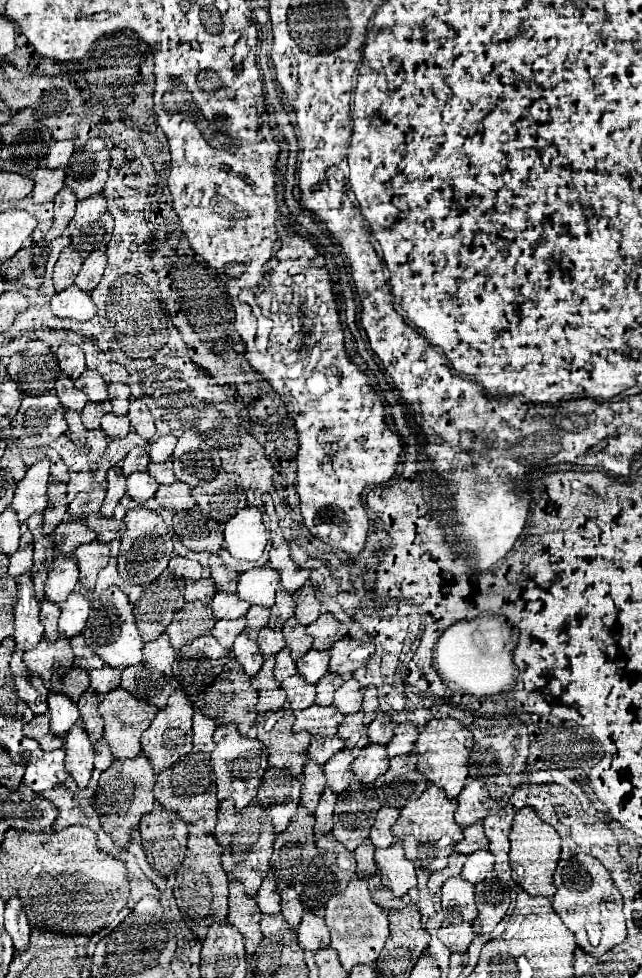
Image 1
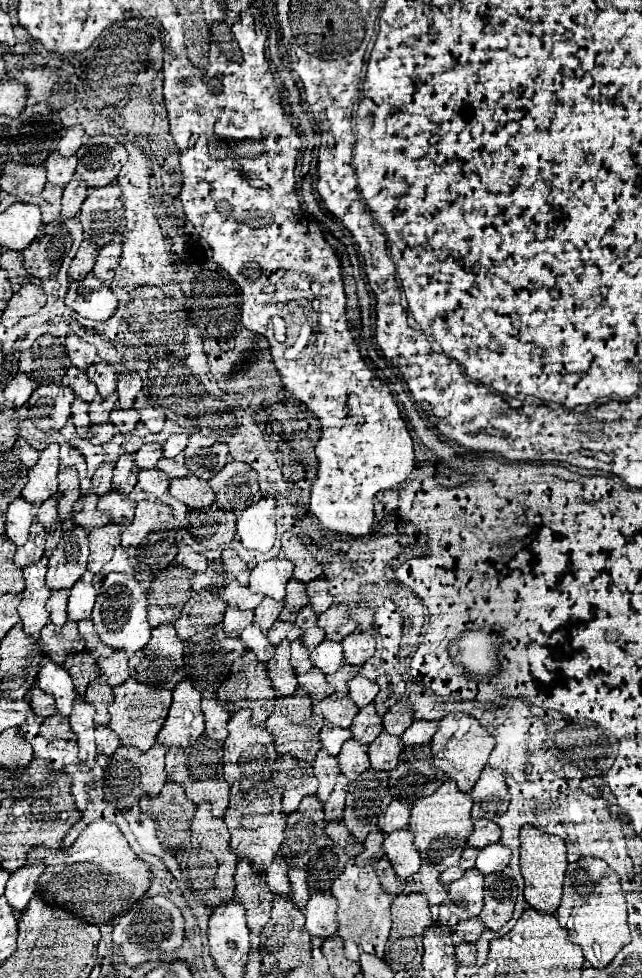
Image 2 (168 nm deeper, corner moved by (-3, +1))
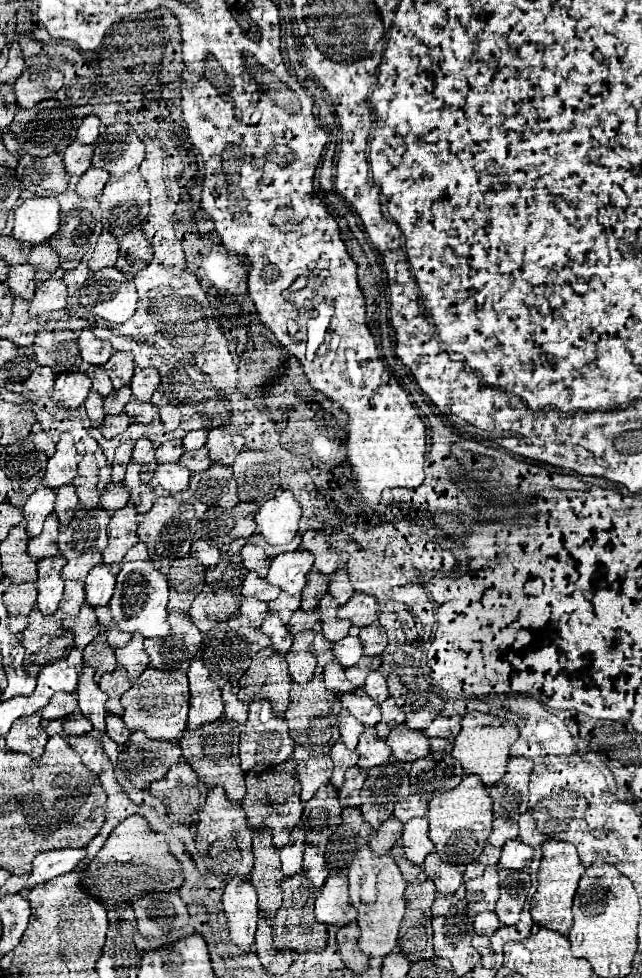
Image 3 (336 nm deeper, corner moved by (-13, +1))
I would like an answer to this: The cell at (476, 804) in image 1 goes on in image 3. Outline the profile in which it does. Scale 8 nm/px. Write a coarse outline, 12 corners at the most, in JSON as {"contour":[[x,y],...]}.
{"contour":[[509,759],[507,773],[489,791],[495,817],[527,811],[533,763]]}

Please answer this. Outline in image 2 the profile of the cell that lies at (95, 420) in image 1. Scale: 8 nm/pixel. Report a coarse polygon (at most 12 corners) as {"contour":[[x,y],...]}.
{"contour":[[117,394],[99,395],[89,403],[92,424],[105,422],[113,410]]}

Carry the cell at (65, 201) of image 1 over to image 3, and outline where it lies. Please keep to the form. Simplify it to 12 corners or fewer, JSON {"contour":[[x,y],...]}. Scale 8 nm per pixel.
{"contour":[[91,167],[79,179],[75,193],[83,199],[103,191],[109,173]]}

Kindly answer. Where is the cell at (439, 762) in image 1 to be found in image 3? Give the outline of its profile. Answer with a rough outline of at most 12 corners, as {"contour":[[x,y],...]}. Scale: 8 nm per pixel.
{"contour":[[463,715],[451,757],[491,787],[501,779],[517,727]]}

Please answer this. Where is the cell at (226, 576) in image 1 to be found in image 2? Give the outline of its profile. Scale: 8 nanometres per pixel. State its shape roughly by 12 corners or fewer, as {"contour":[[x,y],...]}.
{"contour":[[231,547],[223,551],[223,565],[241,585],[251,571]]}

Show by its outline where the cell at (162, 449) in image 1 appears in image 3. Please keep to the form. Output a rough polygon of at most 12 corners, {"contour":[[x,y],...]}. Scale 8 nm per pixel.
{"contour":[[205,429],[191,431],[183,437],[183,449],[193,451],[205,445]]}

